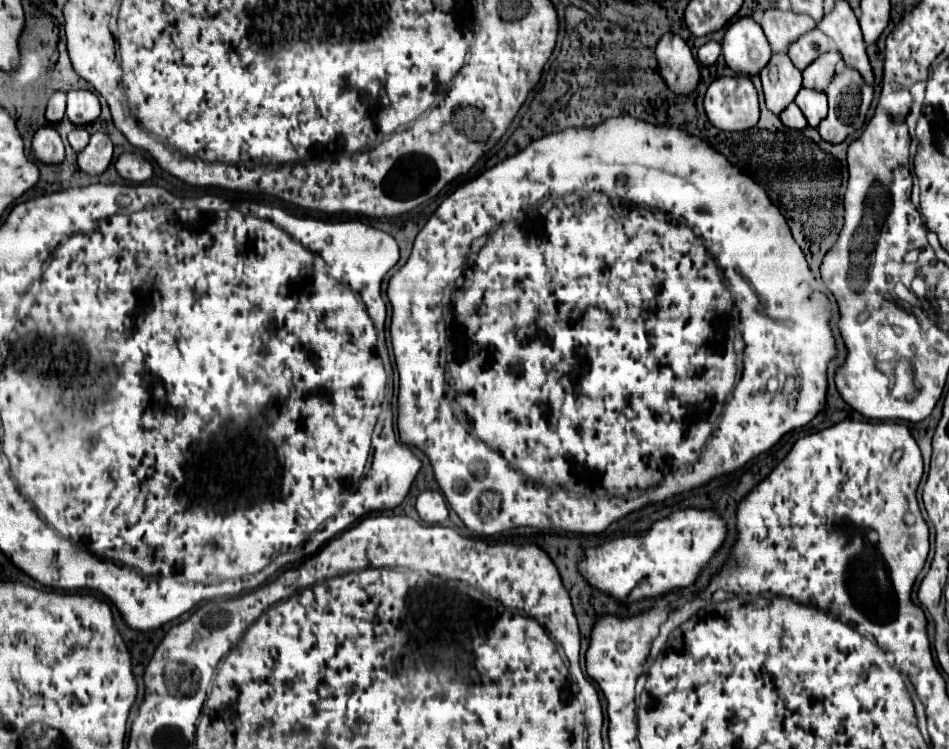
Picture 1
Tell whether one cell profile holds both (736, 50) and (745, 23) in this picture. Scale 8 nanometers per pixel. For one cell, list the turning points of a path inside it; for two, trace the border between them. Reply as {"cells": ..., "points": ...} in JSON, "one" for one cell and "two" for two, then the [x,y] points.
{"cells":"one","points":[[737,36]]}

